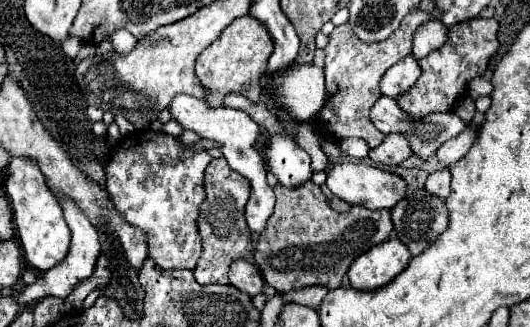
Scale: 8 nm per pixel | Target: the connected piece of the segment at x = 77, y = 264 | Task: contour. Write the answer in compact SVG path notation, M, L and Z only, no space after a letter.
M62 199L60 201L62 209L64 209L64 219L70 227L70 233L72 233L72 243L70 243L70 253L66 255L66 259L56 265L54 269L42 273L34 285L28 285L24 289L24 293L18 297L18 305L24 307L24 305L30 305L30 303L36 303L38 299L44 299L44 297L68 297L72 293L72 289L80 283L80 281L86 281L88 277L92 277L94 273L94 265L96 265L96 259L100 255L100 241L98 241L98 233L94 231L92 223L86 219L86 215L68 199Z

